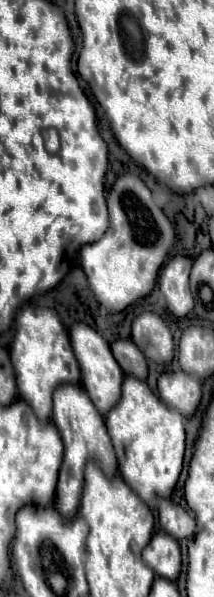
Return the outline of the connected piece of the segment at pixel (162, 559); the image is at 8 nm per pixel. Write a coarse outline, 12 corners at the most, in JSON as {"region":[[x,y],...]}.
{"region":[[155,533],[141,555],[159,577],[177,581],[181,549]]}

